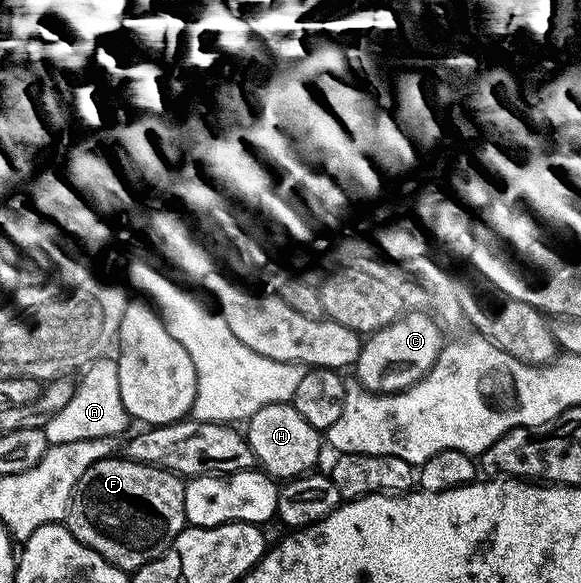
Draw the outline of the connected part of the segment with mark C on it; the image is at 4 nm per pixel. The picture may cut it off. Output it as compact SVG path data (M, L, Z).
M405 310L400 318L373 331L363 340L354 364L354 378L376 395L396 395L413 387L419 379L426 377L426 373L430 373L445 342L445 334L429 315L421 311Z

